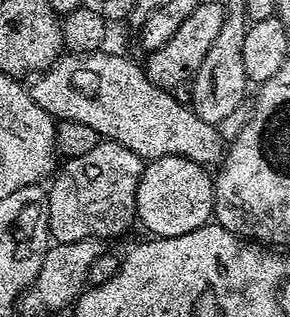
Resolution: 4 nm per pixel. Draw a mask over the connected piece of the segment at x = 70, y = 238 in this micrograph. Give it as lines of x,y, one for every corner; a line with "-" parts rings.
101,140
95,148
91,148
91,152
70,158
64,165
62,170
60,167
56,171
52,179
53,187
50,185
47,190
47,229
54,243
78,242
88,238
102,240
117,238
129,225
134,225
137,216
137,189
140,188
143,160
135,156
131,148
123,148
123,144
118,142

